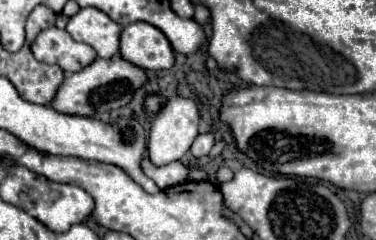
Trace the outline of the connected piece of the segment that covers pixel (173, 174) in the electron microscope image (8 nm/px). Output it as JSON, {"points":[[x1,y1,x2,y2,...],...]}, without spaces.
{"points":[[142,157,142,171,148,175,152,181,156,181,156,185,160,189,172,187,172,185,180,185,188,179,188,167,182,165,180,161,168,163,164,167,152,167,148,157]]}

